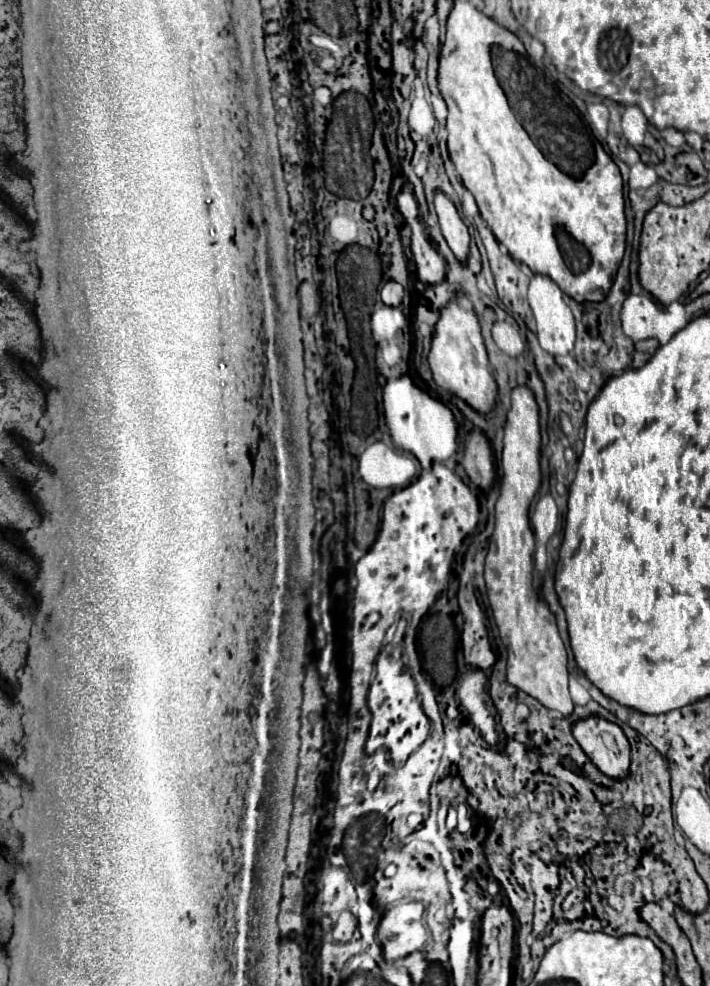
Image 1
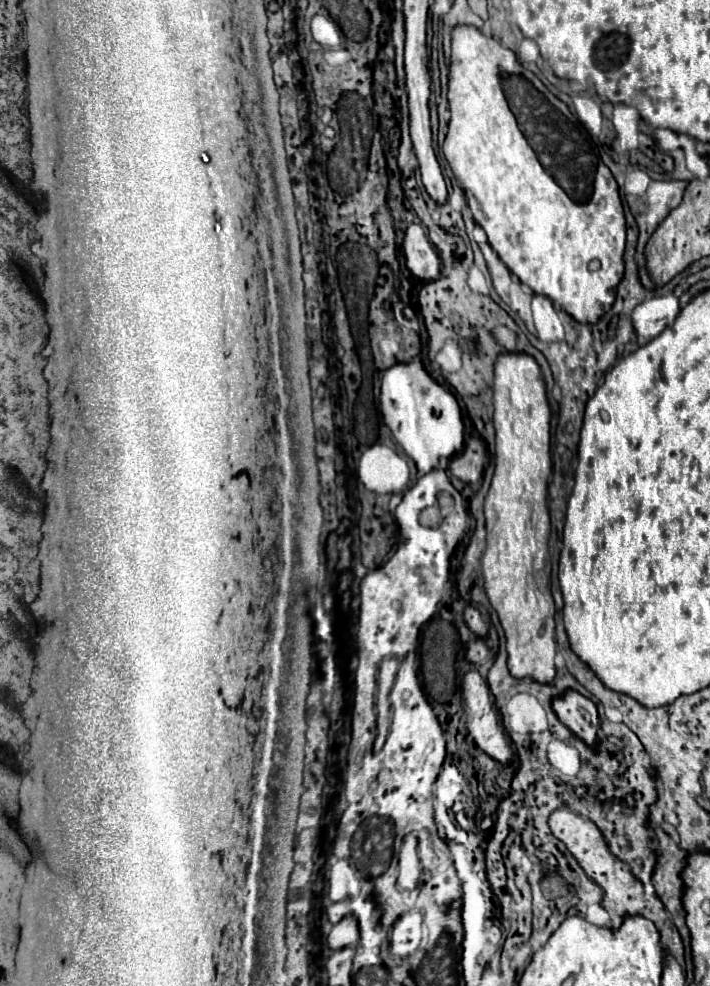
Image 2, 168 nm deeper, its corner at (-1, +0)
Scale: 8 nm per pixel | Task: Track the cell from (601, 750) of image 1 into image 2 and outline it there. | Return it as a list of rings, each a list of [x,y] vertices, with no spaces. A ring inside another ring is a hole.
[[[565,690],[563,696],[553,698],[553,710],[559,720],[569,726],[583,742],[595,746],[595,732],[599,730],[599,716],[595,704],[575,690]]]

